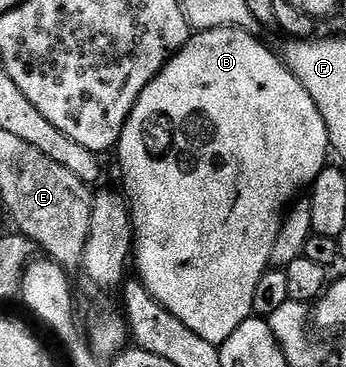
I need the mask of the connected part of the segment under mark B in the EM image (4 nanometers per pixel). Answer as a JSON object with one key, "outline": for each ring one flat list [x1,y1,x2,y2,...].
{"outline":[[215,28,209,32,196,32,189,39,181,52,176,53,146,86,144,93,132,111,123,134,120,136,118,153,120,152,120,172,124,175,126,199,130,205,132,227,134,229,134,268,137,268,139,279,145,288,160,305,178,322,190,326,198,338,206,338,206,342,223,346,231,336,253,315,254,290,258,290,258,282,264,272,269,271,272,258,272,247,280,233,290,205,297,199,300,191,311,189,320,171,329,163,330,141,328,127,306,86,298,82,296,75,288,69,283,59,276,56,260,40,252,37,251,31,243,28]]}

